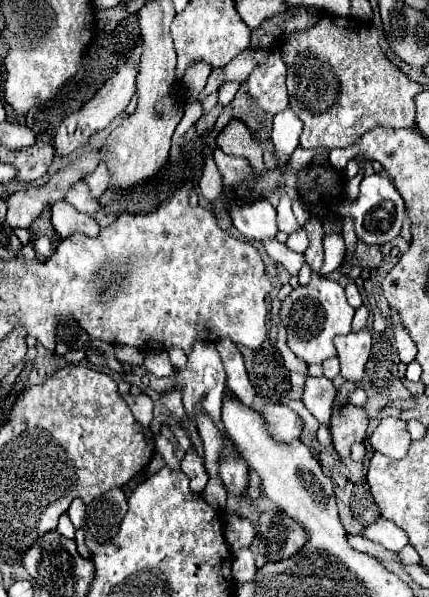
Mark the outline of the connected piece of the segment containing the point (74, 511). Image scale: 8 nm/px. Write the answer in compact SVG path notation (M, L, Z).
M73 499L71 507L69 507L69 517L71 517L71 523L75 525L75 529L81 529L85 525L85 503L81 499Z

